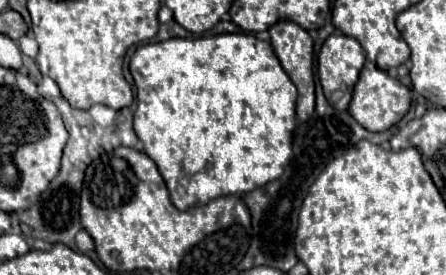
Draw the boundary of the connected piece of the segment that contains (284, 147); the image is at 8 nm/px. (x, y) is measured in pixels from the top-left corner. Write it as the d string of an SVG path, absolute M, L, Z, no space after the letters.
M223 33L213 35L213 37L201 37L201 39L169 39L161 43L147 43L137 47L135 55L131 57L129 71L133 75L135 87L137 87L137 109L135 109L135 133L143 141L143 151L149 155L161 177L167 183L171 203L179 209L185 211L193 205L205 205L211 199L223 197L223 195L233 195L233 193L249 193L257 187L267 185L269 181L275 181L289 157L291 157L291 139L293 139L293 129L295 129L295 101L297 101L297 89L289 75L283 71L277 55L273 53L273 47L269 41L261 41L250 33Z

